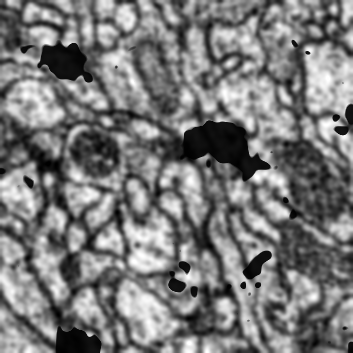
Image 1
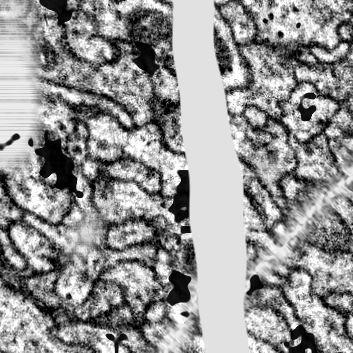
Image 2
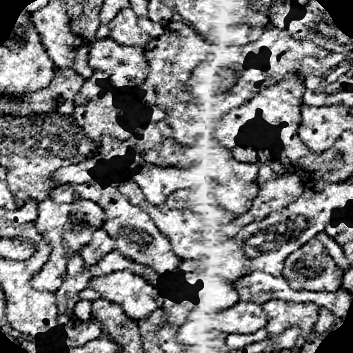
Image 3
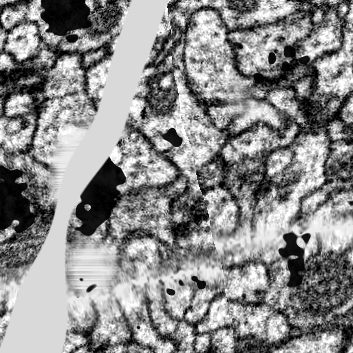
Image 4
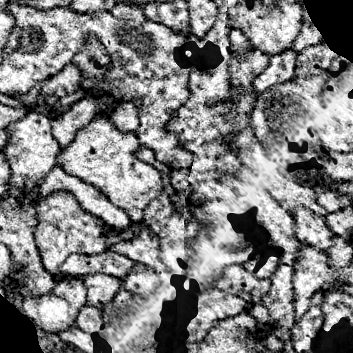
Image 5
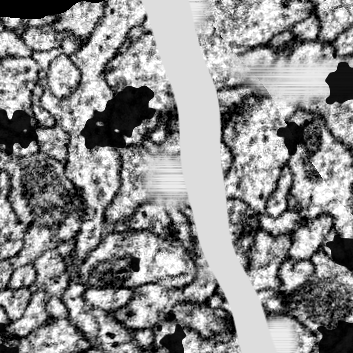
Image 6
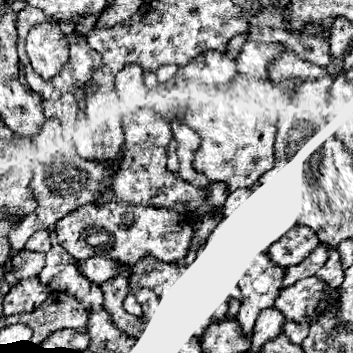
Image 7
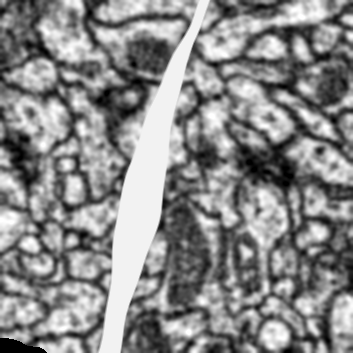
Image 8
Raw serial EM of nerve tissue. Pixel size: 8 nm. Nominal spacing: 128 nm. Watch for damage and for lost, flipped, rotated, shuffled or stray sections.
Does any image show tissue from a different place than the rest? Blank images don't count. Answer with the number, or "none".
none

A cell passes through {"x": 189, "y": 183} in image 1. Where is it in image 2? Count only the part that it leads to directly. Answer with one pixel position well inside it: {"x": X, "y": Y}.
{"x": 107, "y": 141}

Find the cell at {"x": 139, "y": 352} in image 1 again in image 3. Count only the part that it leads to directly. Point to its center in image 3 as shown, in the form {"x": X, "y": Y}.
{"x": 281, "y": 315}

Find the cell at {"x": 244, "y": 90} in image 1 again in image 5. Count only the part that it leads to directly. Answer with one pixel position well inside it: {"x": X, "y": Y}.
{"x": 281, "y": 68}

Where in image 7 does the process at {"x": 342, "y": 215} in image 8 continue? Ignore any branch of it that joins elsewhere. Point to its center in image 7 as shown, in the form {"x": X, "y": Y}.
{"x": 166, "y": 279}

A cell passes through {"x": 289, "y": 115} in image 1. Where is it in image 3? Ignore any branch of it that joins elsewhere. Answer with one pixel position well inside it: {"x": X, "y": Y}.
{"x": 180, "y": 49}

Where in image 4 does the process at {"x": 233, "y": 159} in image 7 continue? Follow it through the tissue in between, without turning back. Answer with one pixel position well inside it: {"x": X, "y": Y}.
{"x": 257, "y": 111}

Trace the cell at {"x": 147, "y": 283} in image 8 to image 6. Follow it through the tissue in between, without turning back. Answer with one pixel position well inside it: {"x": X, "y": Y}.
{"x": 55, "y": 142}

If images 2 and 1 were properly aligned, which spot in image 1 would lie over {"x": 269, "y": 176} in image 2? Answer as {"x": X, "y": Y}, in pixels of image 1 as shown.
{"x": 178, "y": 129}

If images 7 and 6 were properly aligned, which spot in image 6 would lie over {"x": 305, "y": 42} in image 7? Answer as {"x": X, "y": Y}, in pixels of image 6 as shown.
{"x": 333, "y": 30}

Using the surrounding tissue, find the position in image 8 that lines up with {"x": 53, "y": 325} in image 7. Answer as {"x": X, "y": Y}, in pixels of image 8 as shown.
{"x": 347, "y": 324}

